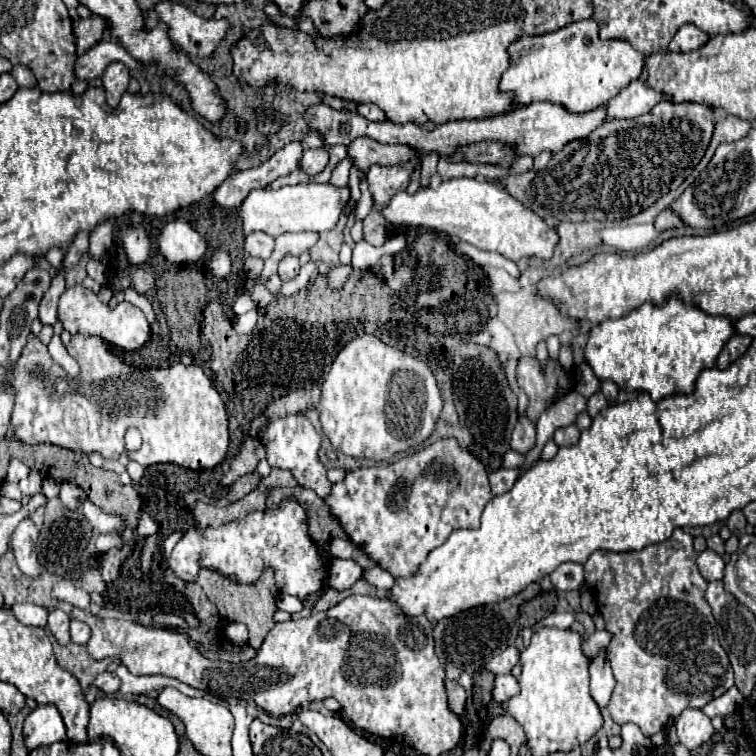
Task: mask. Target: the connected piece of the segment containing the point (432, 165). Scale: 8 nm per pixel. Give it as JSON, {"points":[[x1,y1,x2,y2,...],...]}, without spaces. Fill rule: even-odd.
{"points":[[436,152,424,153,421,160,421,180,420,186,428,186,430,184,430,178,432,174,436,174,436,166,438,166,438,161,440,156]]}

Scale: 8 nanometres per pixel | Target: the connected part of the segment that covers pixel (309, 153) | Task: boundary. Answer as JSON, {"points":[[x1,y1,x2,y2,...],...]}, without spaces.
{"points":[[310,148,304,152,300,168,308,176,314,176,314,174,320,174,328,166,328,162,330,162,330,154,326,148]]}

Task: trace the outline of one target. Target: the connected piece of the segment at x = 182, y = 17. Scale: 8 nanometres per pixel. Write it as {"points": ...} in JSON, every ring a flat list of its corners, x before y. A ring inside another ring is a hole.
{"points":[[160,2,154,10,146,12,146,26,158,22,168,24,172,42,188,56,210,56,230,24,226,20,206,20,192,14,188,8,172,2]]}

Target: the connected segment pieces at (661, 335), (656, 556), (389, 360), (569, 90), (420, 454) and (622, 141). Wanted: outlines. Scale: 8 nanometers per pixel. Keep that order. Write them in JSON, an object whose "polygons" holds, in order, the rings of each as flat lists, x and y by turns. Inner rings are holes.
{"polygons":[[[670,296,664,306,652,306,642,304,634,310,630,310,622,318,608,318,602,324,594,326,590,330,588,342,584,346,584,360,592,368,594,376,604,382,612,380,618,388,626,392,648,392,652,400,660,400,662,396,670,396,670,392,690,392,694,388,694,380,698,378,698,372,702,368,714,366,714,360,718,358,718,352,722,350,722,344,734,334,732,320,724,316,708,316,702,310,684,304,680,298]],[[676,528,674,534,660,544,620,554,596,550,584,564,585,582,604,616,606,630,612,634,606,648,616,678,616,688,608,704,610,714,618,724,632,722,640,726,644,736,660,732,666,720,678,716,684,708,702,708,734,686,728,654,718,646,712,634,712,614,704,598,708,582,700,576,696,558,698,554,692,548,692,536,682,528]],[[358,336,352,342,348,342,346,348,342,348,342,352,334,358,330,374,322,384,320,400,322,430,336,450,354,458,388,460,398,452,418,446,432,434,440,410,442,410,440,390,428,364,382,344,382,340,374,340,374,336]],[[592,18,572,22,560,30,528,36,522,34,508,44,510,66,500,78,500,92,514,96,512,110,534,102,550,102,574,114,584,114,604,106,632,80,642,76,646,56,622,40,600,40,598,24]],[[442,438,388,466,352,470,344,482,336,482,332,486,326,504,342,522,350,540,358,544,378,566,388,570,394,578,408,578,420,570,422,562,434,548,446,542,450,532,460,528,478,528,482,508,490,500,492,492,484,464,468,450,462,450,454,438]],[[662,100,648,114,638,116,638,120,604,122,594,132,590,132,588,138,568,142,564,150,552,156,552,160,544,170,508,174,498,184,510,196,514,196,518,202,522,202,526,208,530,208,534,214,538,214,546,222,548,218,552,220,552,216,554,216,554,222,566,222,566,220,604,222,608,220,608,214,614,208,616,208,616,220,622,220,652,206,660,196,664,196,666,192,670,192,672,188,684,182,684,178,700,162,700,156,694,156,694,154,706,154,706,148,714,134,714,124,716,124,714,110,706,104,696,104,696,102,672,104,668,100]]]}

